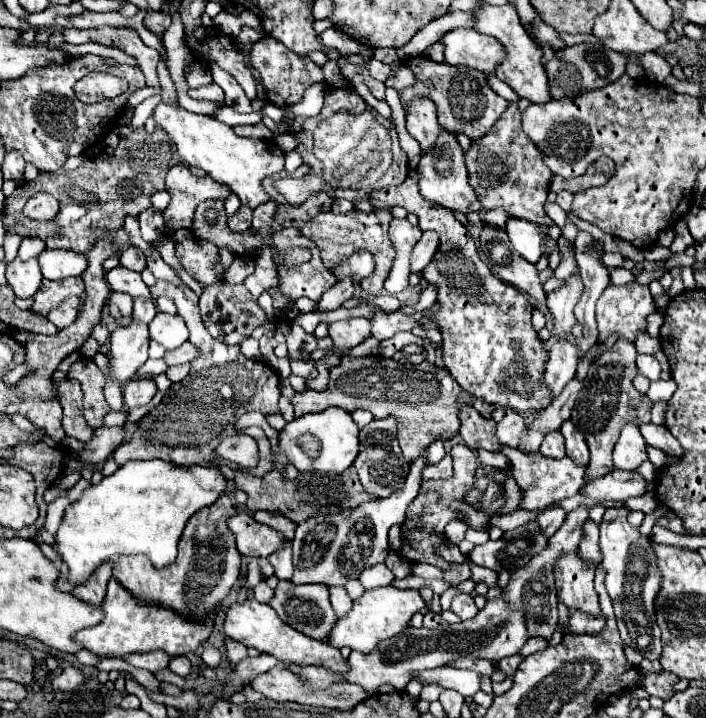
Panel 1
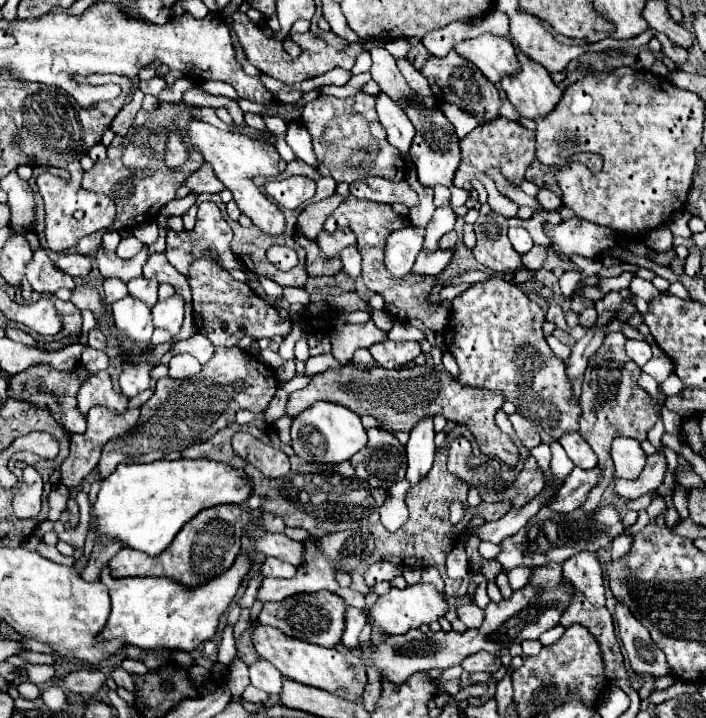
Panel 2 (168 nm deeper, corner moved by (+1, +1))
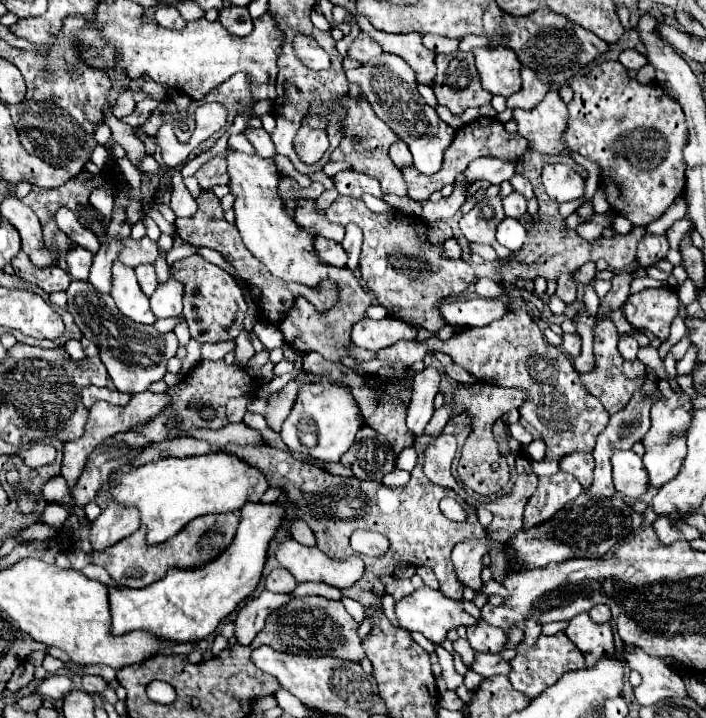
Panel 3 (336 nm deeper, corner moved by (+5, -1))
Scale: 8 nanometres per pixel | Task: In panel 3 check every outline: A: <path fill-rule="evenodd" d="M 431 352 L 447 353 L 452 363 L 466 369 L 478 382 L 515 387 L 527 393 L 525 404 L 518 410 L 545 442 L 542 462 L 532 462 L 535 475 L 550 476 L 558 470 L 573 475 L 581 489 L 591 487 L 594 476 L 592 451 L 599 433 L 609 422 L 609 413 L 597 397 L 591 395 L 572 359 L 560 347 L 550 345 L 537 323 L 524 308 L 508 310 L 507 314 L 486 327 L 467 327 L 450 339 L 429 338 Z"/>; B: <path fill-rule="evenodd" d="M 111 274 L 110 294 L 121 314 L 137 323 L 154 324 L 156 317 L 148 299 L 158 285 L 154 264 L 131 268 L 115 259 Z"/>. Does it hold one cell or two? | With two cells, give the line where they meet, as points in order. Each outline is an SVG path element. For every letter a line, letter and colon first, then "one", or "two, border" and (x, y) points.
A: two, border (591, 453), (576, 451), (567, 454), (558, 463), (558, 469)
B: two, border (134, 268), (136, 281), (140, 289), (147, 296)

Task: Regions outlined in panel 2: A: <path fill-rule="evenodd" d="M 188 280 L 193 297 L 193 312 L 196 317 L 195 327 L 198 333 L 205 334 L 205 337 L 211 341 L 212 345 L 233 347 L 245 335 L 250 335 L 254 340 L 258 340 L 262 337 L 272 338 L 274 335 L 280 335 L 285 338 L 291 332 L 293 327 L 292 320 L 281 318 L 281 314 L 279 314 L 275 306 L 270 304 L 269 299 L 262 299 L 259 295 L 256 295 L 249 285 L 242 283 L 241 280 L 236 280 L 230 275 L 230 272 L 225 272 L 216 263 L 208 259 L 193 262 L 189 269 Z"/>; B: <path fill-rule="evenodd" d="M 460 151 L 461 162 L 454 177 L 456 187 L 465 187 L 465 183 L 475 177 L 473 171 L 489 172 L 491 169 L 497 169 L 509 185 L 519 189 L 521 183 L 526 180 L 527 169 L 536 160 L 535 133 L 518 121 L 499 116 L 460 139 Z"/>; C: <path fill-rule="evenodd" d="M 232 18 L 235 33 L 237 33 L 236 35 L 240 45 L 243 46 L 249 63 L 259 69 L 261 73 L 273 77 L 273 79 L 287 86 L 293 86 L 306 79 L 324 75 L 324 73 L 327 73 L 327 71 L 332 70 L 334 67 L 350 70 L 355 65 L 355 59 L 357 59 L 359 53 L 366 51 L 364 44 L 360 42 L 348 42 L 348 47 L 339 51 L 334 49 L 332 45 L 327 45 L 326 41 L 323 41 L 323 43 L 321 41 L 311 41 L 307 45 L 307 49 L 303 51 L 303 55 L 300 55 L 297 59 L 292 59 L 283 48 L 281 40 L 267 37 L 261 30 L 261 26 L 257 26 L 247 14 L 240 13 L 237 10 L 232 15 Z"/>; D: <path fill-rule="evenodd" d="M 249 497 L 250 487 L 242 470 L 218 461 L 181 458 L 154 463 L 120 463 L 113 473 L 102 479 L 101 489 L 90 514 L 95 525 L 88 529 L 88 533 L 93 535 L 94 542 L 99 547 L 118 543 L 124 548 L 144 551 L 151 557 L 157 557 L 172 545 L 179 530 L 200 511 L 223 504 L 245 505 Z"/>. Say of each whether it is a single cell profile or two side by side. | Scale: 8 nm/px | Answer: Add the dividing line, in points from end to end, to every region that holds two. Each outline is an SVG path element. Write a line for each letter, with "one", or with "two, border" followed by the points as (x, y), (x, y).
A: one
B: one
C: one
D: one

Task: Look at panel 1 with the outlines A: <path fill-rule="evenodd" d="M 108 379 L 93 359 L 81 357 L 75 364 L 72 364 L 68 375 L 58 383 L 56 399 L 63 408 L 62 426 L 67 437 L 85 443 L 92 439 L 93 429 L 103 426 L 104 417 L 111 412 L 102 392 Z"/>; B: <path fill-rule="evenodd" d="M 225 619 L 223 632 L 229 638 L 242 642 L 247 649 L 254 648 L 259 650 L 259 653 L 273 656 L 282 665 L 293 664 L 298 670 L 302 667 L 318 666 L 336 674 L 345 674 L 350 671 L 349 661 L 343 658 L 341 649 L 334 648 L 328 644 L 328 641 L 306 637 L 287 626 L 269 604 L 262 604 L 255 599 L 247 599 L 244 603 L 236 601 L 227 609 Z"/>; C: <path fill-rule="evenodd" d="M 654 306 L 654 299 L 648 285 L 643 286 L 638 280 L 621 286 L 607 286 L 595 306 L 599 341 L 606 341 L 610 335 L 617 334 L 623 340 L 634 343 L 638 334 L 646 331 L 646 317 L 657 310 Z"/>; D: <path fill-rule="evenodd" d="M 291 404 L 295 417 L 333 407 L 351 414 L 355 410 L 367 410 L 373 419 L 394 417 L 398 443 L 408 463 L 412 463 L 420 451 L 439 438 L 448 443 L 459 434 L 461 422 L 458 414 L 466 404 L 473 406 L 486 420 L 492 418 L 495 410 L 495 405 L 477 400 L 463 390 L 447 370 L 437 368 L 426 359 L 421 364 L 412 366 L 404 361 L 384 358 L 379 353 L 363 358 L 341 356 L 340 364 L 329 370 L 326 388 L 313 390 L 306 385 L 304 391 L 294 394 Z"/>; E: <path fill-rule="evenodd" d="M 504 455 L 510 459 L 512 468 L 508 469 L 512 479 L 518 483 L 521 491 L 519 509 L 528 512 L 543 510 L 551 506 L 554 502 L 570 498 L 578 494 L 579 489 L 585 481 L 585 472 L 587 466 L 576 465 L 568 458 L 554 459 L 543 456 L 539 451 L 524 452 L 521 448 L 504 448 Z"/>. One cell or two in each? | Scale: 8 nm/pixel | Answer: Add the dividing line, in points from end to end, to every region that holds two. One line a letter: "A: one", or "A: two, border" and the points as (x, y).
A: two, border (66, 377), (74, 378), (79, 382), (82, 393), (82, 414), (86, 423), (93, 428)
B: one
C: one
D: one
E: one

